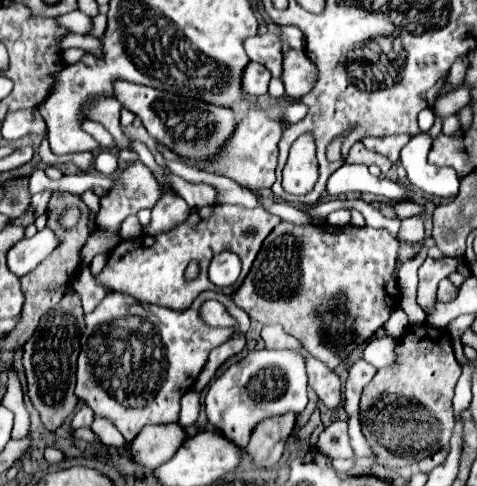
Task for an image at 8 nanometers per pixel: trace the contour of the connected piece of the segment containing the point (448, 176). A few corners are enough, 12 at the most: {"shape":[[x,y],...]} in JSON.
{"shape":[[425,132],[401,150],[413,186],[451,200],[459,192],[453,168],[427,162],[432,145]]}

